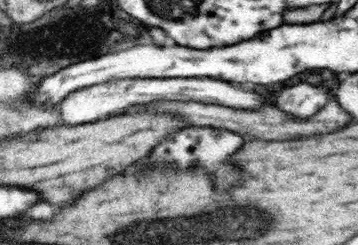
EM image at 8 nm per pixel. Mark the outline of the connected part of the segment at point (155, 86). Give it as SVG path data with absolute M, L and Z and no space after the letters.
M118 79L92 85L77 91L72 91L58 103L61 111L61 122L67 125L91 123L103 117L121 115L125 109L137 103L155 103L155 101L199 101L199 103L215 103L233 109L257 109L269 99L255 91L243 91L241 87L233 87L231 83L219 79Z

